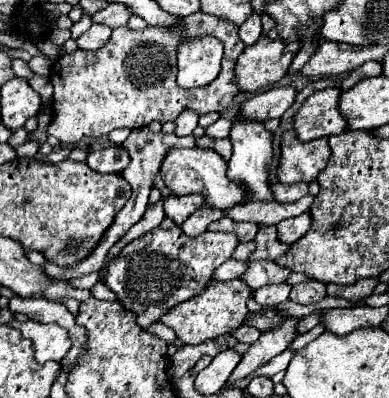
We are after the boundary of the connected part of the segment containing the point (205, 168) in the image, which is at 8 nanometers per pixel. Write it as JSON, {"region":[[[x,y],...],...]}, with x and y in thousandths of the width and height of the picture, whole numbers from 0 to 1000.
{"region":[[[442,372],[416,407],[411,437],[416,437],[422,462],[442,477],[442,487],[478,492],[478,487],[509,482],[540,503],[545,523],[581,528],[581,523],[627,513],[638,503],[638,482],[627,482],[627,467],[596,457],[581,442],[581,427],[586,427],[581,402],[571,402],[566,387],[555,387],[545,377],[530,377],[530,372]]]}

